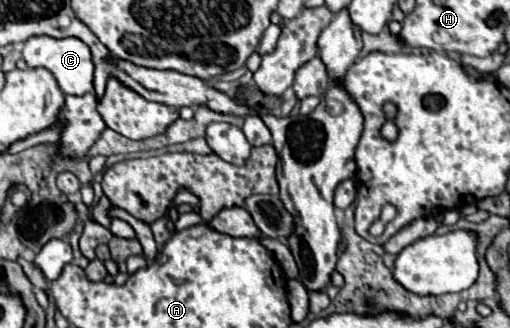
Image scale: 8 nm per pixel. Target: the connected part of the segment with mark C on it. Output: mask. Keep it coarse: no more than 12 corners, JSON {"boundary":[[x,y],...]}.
{"boundary":[[31,37],[23,59],[65,95],[93,91],[91,49],[75,37]]}

